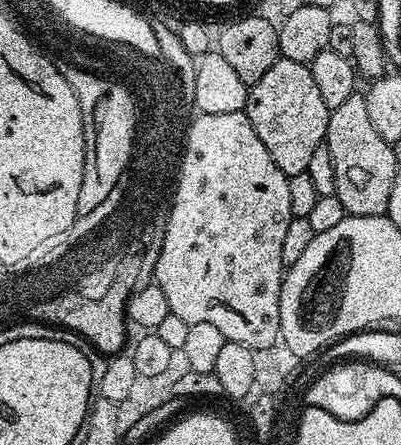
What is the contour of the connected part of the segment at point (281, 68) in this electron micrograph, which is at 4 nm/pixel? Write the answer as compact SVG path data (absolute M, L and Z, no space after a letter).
M281 58L268 66L264 78L249 85L244 109L252 122L252 130L260 134L260 142L264 142L268 154L272 154L272 162L276 162L276 166L280 166L282 173L288 177L305 172L312 153L323 147L330 110L324 106L324 97L312 79L309 64Z

